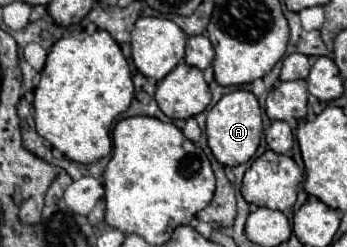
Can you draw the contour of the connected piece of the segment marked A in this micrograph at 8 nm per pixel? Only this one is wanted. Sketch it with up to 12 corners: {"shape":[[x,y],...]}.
{"shape":[[235,89],[207,113],[207,143],[223,167],[247,163],[261,109]]}

